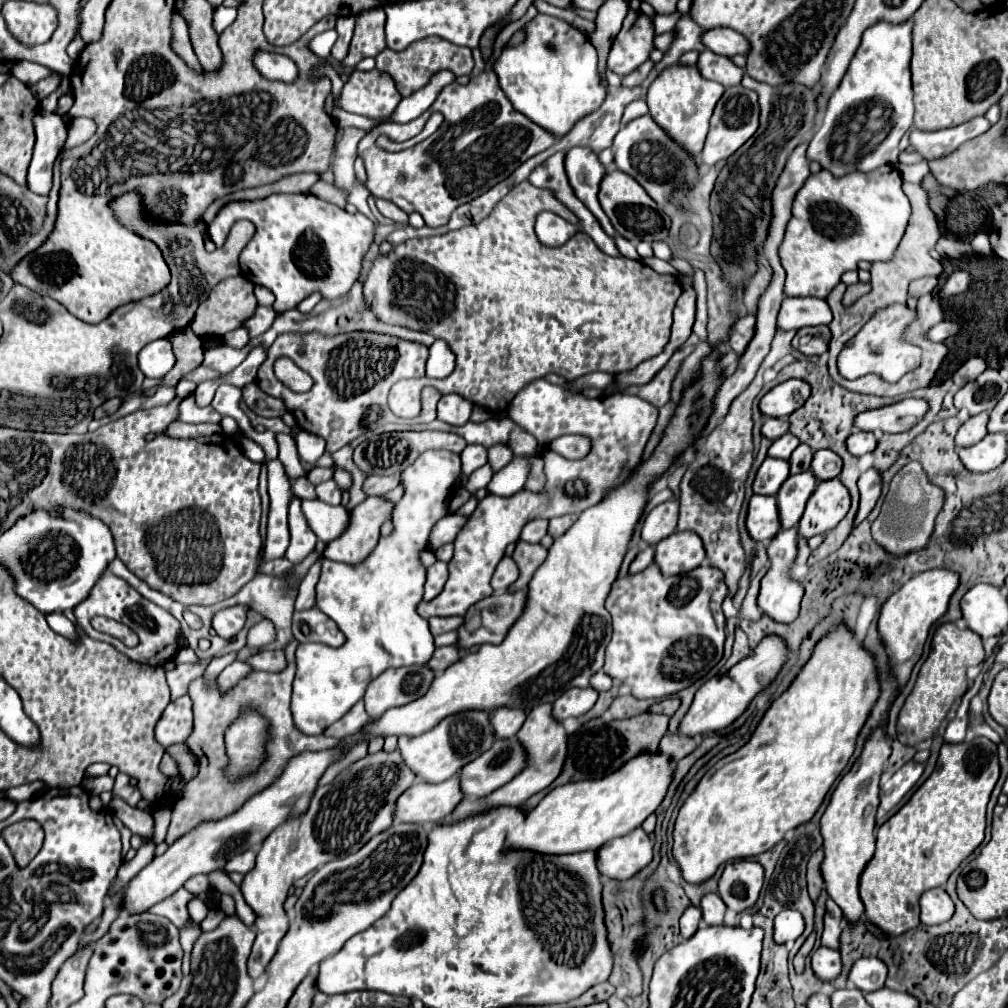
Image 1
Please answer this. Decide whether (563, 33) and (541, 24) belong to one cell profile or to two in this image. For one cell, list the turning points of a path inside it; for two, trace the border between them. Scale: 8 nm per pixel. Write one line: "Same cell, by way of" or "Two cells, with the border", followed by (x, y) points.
Same cell, by way of (555, 21)

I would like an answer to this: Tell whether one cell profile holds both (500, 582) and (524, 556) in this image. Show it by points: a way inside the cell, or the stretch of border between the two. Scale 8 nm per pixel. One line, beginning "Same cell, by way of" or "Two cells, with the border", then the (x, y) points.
Two cells, with the border (509, 590), (509, 588), (518, 580), (518, 577), (520, 576), (518, 564), (511, 557)

